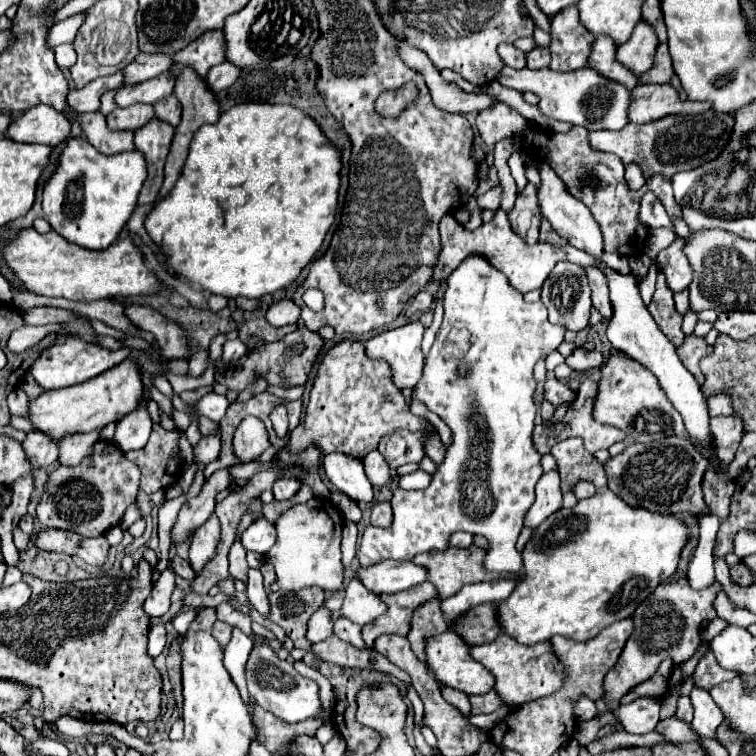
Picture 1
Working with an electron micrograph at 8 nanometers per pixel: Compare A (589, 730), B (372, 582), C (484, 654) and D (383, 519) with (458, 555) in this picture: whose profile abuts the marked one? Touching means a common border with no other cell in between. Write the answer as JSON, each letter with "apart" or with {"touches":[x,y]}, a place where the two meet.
{"A":"apart","B":{"touches":[421,567]},"C":"apart","D":"apart"}

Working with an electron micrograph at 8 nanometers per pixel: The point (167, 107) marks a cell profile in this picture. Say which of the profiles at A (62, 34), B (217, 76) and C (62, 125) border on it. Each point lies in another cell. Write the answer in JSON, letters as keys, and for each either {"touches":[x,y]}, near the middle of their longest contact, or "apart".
{"A":"apart","B":"apart","C":"apart"}

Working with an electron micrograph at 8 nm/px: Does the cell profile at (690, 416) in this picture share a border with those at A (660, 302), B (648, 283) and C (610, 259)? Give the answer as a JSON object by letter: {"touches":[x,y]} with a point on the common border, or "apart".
{"A":{"touches":[660,329]},"B":{"touches":[641,297]},"C":{"touches":[615,271]}}

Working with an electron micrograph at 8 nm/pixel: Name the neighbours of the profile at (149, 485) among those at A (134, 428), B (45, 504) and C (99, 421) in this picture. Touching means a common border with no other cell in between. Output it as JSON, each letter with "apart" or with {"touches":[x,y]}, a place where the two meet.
{"A":{"touches":[145,444]},"B":{"touches":[136,466]},"C":"apart"}

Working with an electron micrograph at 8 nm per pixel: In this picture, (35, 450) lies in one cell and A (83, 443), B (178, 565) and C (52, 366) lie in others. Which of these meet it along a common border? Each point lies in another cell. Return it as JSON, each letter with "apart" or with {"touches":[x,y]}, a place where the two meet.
{"A":{"touches":[57,451]},"B":"apart","C":"apart"}

